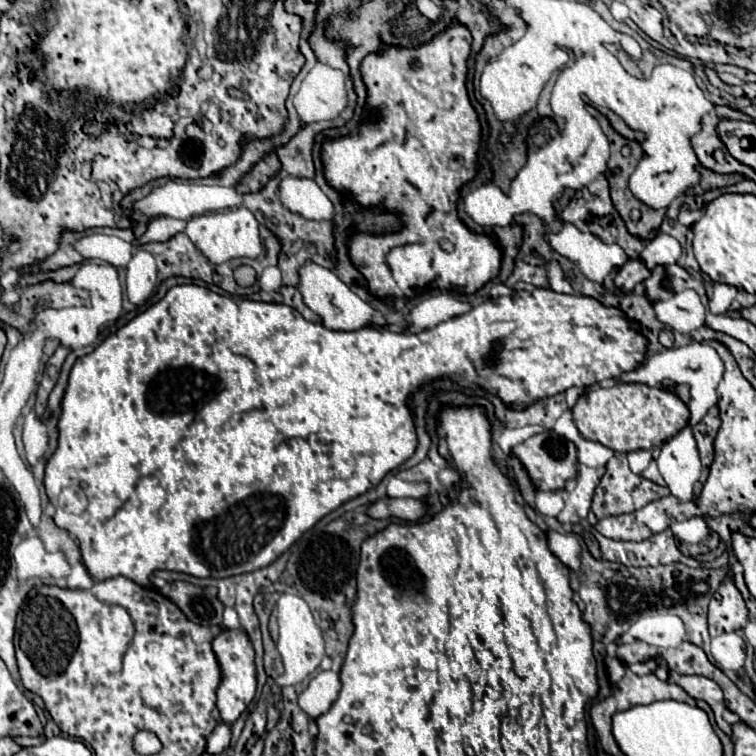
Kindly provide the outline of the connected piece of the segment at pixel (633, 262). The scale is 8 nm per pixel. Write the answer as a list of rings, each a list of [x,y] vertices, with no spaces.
[[[629,259],[615,275],[615,287],[629,293],[629,291],[633,291],[633,287],[637,283],[645,281],[649,275],[651,275],[651,271],[645,267],[645,263],[641,259]]]

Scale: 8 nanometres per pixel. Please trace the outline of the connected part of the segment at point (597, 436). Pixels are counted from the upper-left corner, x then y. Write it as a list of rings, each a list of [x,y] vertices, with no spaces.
[[[643,383],[591,387],[577,399],[571,411],[573,421],[585,439],[599,441],[601,445],[619,453],[659,447],[687,427],[689,421],[689,409],[677,395]]]

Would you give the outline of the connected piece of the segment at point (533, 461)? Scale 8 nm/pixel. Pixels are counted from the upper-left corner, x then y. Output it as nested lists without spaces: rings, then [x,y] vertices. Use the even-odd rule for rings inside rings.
[[[545,431],[545,433],[533,435],[527,441],[513,447],[511,453],[521,459],[521,463],[525,465],[525,469],[527,469],[531,481],[533,481],[533,485],[541,491],[563,489],[565,483],[569,479],[575,479],[575,475],[577,475],[577,449],[571,441],[555,435],[555,431]]]

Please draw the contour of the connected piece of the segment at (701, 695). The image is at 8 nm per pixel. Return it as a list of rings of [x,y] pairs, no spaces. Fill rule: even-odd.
[[[677,675],[675,683],[679,687],[683,687],[693,699],[703,699],[709,703],[709,707],[715,711],[717,717],[717,725],[721,731],[725,731],[727,735],[731,735],[731,725],[721,717],[723,709],[725,709],[725,701],[723,701],[723,691],[719,689],[719,685],[707,677],[697,677],[697,675]]]

